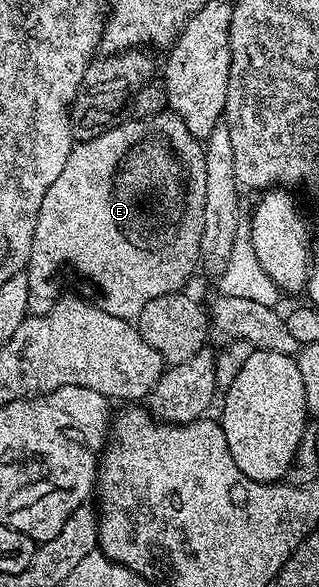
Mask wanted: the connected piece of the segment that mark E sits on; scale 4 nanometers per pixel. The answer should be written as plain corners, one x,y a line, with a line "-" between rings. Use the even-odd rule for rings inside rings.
171,109
158,113
149,119
138,119
135,117
129,118
129,123
125,121
117,122
115,127
110,128
106,133
102,133
93,139
81,139
73,142
70,149
70,157
66,157
66,165
62,169
62,173
58,173
58,177
54,181
54,185
50,185
50,189
46,189
46,197
42,197
42,209
38,209
38,221
34,225
34,241
30,245
30,257
28,258
28,265
26,274
30,281
30,305
28,306
29,312
33,315
44,315
48,310
56,304
57,299
61,298
62,290
60,291
60,270
63,267
73,267
78,274
84,279
89,279
90,282
96,286
96,291
100,294
98,298
98,305
106,313
110,313
114,317
122,317
129,321
135,320
142,313
142,309
146,309
146,305
150,305
150,301
154,301
154,297
162,297
163,295
174,295
185,290
184,287
188,283
188,278
196,271
196,263
201,262
200,258
200,242
202,241
202,225
204,224
204,214
206,213
206,157
204,156
204,145
201,140
194,137
194,133
190,133
190,129
186,129
186,125
182,125
182,117
178,117

